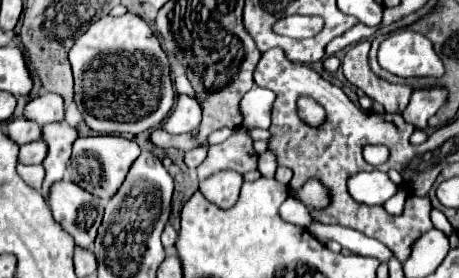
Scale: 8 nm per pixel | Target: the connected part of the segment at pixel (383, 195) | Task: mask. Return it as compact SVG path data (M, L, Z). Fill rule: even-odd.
M372 170L372 172L354 174L352 180L348 180L348 190L358 202L376 206L376 204L384 204L390 196L394 196L398 186L388 178L386 172Z

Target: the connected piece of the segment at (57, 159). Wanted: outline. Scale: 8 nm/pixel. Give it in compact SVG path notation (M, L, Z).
M52 122L42 128L42 140L48 144L48 156L44 158L44 184L42 184L42 196L48 200L48 188L60 178L64 178L64 170L68 164L68 158L72 154L72 142L78 138L76 128L68 126L66 122Z

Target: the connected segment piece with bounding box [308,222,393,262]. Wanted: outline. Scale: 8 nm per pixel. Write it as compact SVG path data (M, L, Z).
M313 222L308 227L308 231L324 244L334 240L342 248L346 248L354 254L374 257L380 260L380 262L387 262L393 256L392 252L382 243L378 242L378 240L369 238L351 228Z

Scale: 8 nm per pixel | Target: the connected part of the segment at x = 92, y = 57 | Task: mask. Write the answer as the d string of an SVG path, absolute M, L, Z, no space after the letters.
M136 14L120 18L104 16L70 48L74 72L74 102L84 122L98 134L140 134L162 124L176 92L170 80L170 64L150 26Z

